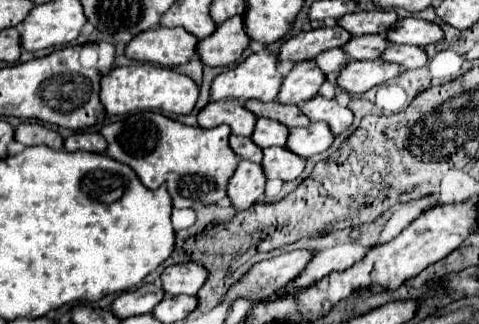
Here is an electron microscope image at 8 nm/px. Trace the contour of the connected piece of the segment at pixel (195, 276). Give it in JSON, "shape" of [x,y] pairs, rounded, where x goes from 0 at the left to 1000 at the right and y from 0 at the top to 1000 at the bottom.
{"shape":[[[415,812],[357,818],[336,843],[336,886],[353,910],[411,910],[432,867],[432,836]]]}

